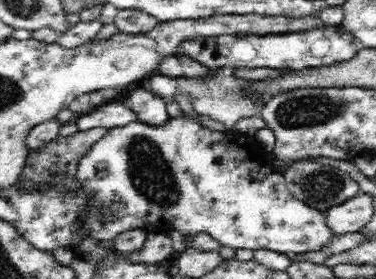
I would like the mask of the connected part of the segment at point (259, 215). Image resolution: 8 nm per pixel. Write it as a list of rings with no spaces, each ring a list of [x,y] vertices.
[[[182,111],[179,116],[169,117],[165,122],[158,125],[135,119],[124,127],[116,126],[112,128],[111,132],[104,139],[99,140],[80,162],[76,180],[78,180],[78,184],[83,183],[85,187],[93,189],[100,200],[105,201],[105,211],[107,207],[112,208],[113,212],[117,211],[116,219],[110,219],[109,223],[101,224],[97,222],[97,219],[93,219],[93,235],[101,240],[114,240],[119,234],[123,234],[127,230],[137,230],[137,228],[144,230],[151,230],[153,228],[153,230],[156,230],[160,226],[160,222],[169,224],[171,220],[173,220],[173,228],[177,232],[187,234],[187,236],[191,234],[190,237],[193,239],[199,235],[209,235],[220,246],[229,246],[229,248],[234,249],[249,248],[252,251],[270,250],[286,254],[290,259],[293,258],[294,254],[315,254],[315,252],[323,252],[335,240],[333,231],[326,225],[324,213],[293,196],[293,193],[288,189],[285,177],[280,173],[276,173],[275,160],[272,158],[272,153],[268,151],[262,152],[258,147],[257,138],[254,138],[252,133],[241,134],[234,131],[221,132],[221,130],[213,130],[207,124],[203,124],[203,120],[199,116],[187,114],[187,111]]]

